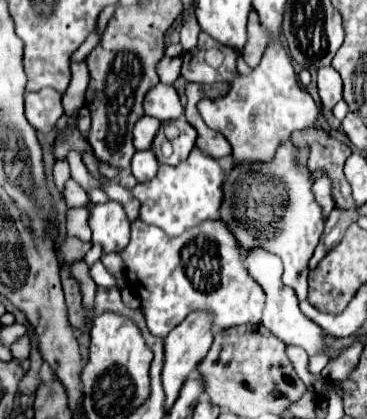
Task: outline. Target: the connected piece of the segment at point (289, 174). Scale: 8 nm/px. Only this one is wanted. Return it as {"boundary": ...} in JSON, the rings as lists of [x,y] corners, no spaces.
{"boundary":[[[290,141],[282,143],[276,159],[268,165],[238,165],[226,175],[224,203],[220,209],[228,229],[244,247],[268,247],[284,263],[284,285],[292,287],[298,301],[308,295],[308,259],[312,257],[320,235],[324,231],[324,219],[318,203],[312,195],[314,177],[306,171],[308,151],[296,151]]]}

